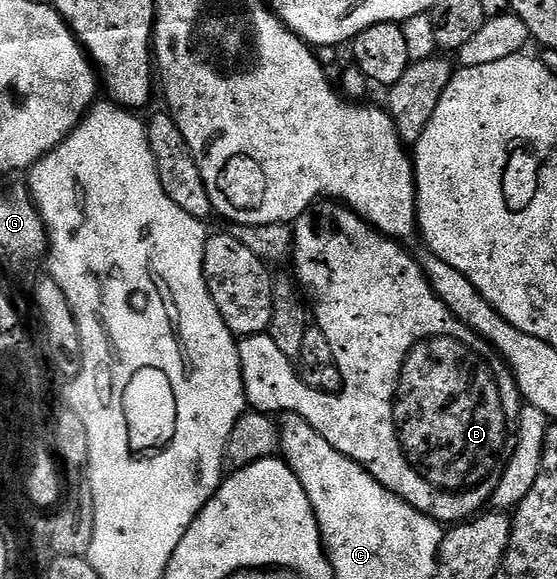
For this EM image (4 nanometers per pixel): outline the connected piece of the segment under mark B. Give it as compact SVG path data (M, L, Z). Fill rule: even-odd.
M320 200L293 223L293 229L295 232L293 251L295 270L293 269L293 274L313 307L314 325L321 332L325 332L325 340L329 340L331 360L339 370L339 375L343 377L343 384L338 392L324 392L322 389L309 385L303 381L300 371L291 367L294 366L292 359L287 358L285 352L281 352L281 348L277 348L277 344L271 337L267 334L255 334L238 343L241 376L248 407L260 414L279 416L286 412L301 416L301 420L305 420L318 434L325 436L325 440L329 440L329 444L333 444L333 448L337 448L337 452L352 458L354 462L369 471L385 488L389 488L389 492L401 496L401 500L405 500L410 506L417 508L422 514L434 518L440 524L458 524L478 515L488 505L491 494L499 487L503 470L507 466L507 459L510 458L513 449L513 427L516 425L521 409L519 389L507 363L491 349L491 345L484 338L479 337L472 330L468 330L461 320L452 316L449 308L437 297L427 282L427 277L423 275L422 265L416 259L414 262L399 247L402 245L398 241L388 238L386 234L379 233L348 207L334 200Z

